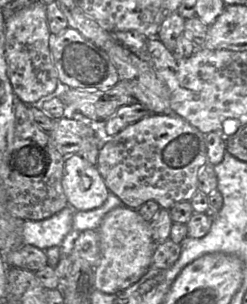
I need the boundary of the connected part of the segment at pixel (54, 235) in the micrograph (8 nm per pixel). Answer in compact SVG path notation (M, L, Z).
M71 206L43 220L27 220L21 227L22 245L32 245L41 250L60 246L65 237L73 230Z

